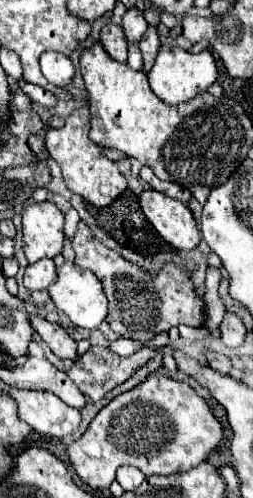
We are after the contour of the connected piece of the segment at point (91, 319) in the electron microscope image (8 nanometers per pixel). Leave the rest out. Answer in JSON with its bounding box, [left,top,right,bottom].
[48,261,108,329]

